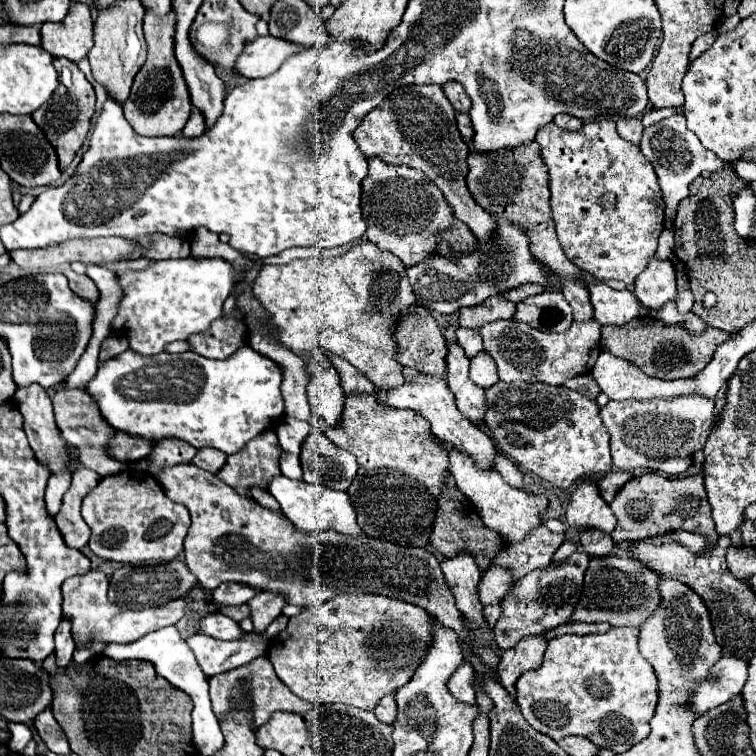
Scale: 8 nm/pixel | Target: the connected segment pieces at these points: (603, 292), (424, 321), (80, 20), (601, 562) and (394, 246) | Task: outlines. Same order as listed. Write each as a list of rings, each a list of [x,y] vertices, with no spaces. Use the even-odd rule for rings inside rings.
[[[598,282],[590,288],[590,302],[594,306],[594,320],[602,326],[622,326],[638,316],[646,316],[648,310],[638,304],[630,290],[612,290],[610,286]]]
[[[418,306],[408,316],[404,316],[400,320],[400,324],[396,326],[394,334],[396,334],[396,342],[398,342],[398,350],[400,350],[398,360],[400,360],[402,366],[416,368],[422,374],[432,374],[436,378],[446,376],[448,346],[446,346],[446,340],[444,340],[442,332],[438,330],[438,324],[436,324],[434,316],[424,306]]]
[[[74,2],[62,22],[42,24],[42,48],[52,56],[80,62],[92,48],[92,16],[88,4]]]
[[[594,556],[590,558],[590,566],[584,576],[584,592],[572,614],[572,622],[608,622],[610,626],[636,626],[640,628],[654,608],[662,602],[658,596],[658,572],[650,572],[650,568],[642,568],[638,560],[628,556]]]
[[[380,158],[368,160],[368,174],[362,180],[362,214],[368,226],[366,238],[380,250],[398,256],[406,268],[436,254],[438,236],[454,220],[450,204],[422,172],[408,166],[392,166]]]

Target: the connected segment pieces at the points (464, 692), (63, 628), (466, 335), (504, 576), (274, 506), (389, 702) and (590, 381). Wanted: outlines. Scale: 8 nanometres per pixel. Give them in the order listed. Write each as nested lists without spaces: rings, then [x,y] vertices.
[[[464,662],[448,680],[448,690],[450,694],[462,702],[462,704],[474,704],[474,688],[472,688],[472,676],[474,676],[474,668]]]
[[[62,618],[58,630],[56,630],[56,662],[58,666],[68,666],[68,662],[72,660],[72,652],[74,652],[76,644],[72,640],[72,632],[70,632],[70,620]]]
[[[458,328],[456,330],[458,344],[464,348],[468,358],[474,358],[478,352],[482,352],[482,336],[478,330],[468,330],[468,328]]]
[[[490,564],[490,568],[484,572],[478,584],[482,604],[498,604],[508,594],[510,586],[512,586],[512,572],[502,570],[502,566]]]
[[[252,488],[250,494],[252,498],[263,507],[274,512],[280,512],[279,503],[268,491],[260,490],[259,488]]]
[[[384,696],[384,698],[376,704],[376,708],[374,708],[376,718],[378,718],[380,722],[386,722],[386,724],[392,724],[392,722],[396,720],[396,712],[398,712],[398,708],[396,708],[394,696]]]
[[[582,374],[582,376],[570,378],[570,380],[566,380],[564,386],[570,388],[570,390],[576,390],[576,392],[580,392],[580,394],[584,394],[584,396],[590,398],[590,400],[596,400],[596,396],[600,394],[598,382],[594,380],[592,374]]]

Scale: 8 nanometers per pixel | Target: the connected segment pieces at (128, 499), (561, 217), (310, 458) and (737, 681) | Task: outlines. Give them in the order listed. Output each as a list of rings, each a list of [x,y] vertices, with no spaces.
[[[126,468],[114,476],[104,476],[82,500],[82,518],[90,526],[90,550],[106,560],[122,564],[162,564],[174,560],[190,528],[188,508],[172,502],[162,486],[144,470]]]
[[[600,120],[600,122],[592,122],[592,124],[584,124],[578,132],[566,132],[564,128],[558,128],[556,124],[546,124],[538,130],[536,142],[540,144],[540,156],[542,162],[548,166],[548,176],[550,176],[550,204],[552,204],[552,214],[554,214],[554,224],[556,224],[556,232],[558,232],[558,240],[562,244],[564,254],[568,256],[568,260],[572,260],[580,270],[590,272],[596,280],[622,280],[624,284],[632,284],[634,278],[646,268],[648,258],[656,252],[658,248],[658,238],[664,230],[664,200],[662,200],[662,192],[660,186],[656,182],[656,172],[652,168],[652,164],[644,158],[644,154],[640,152],[638,146],[622,140],[616,132],[616,124],[610,120]]]
[[[310,432],[300,454],[304,480],[346,492],[356,476],[356,456],[332,444],[324,432]]]
[[[722,656],[710,670],[710,676],[692,690],[690,708],[696,716],[710,708],[728,702],[732,696],[740,694],[748,678],[748,662],[736,656]]]

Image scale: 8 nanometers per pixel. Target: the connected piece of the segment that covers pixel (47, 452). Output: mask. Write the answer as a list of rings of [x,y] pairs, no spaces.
[[[30,384],[26,388],[18,388],[14,394],[16,406],[20,410],[20,414],[24,416],[24,432],[28,436],[28,442],[32,446],[32,450],[36,452],[36,458],[46,464],[50,468],[50,472],[58,472],[62,470],[64,462],[70,458],[70,452],[66,450],[66,442],[62,440],[56,422],[54,422],[54,412],[52,412],[52,400],[46,394],[46,390],[40,384]]]

